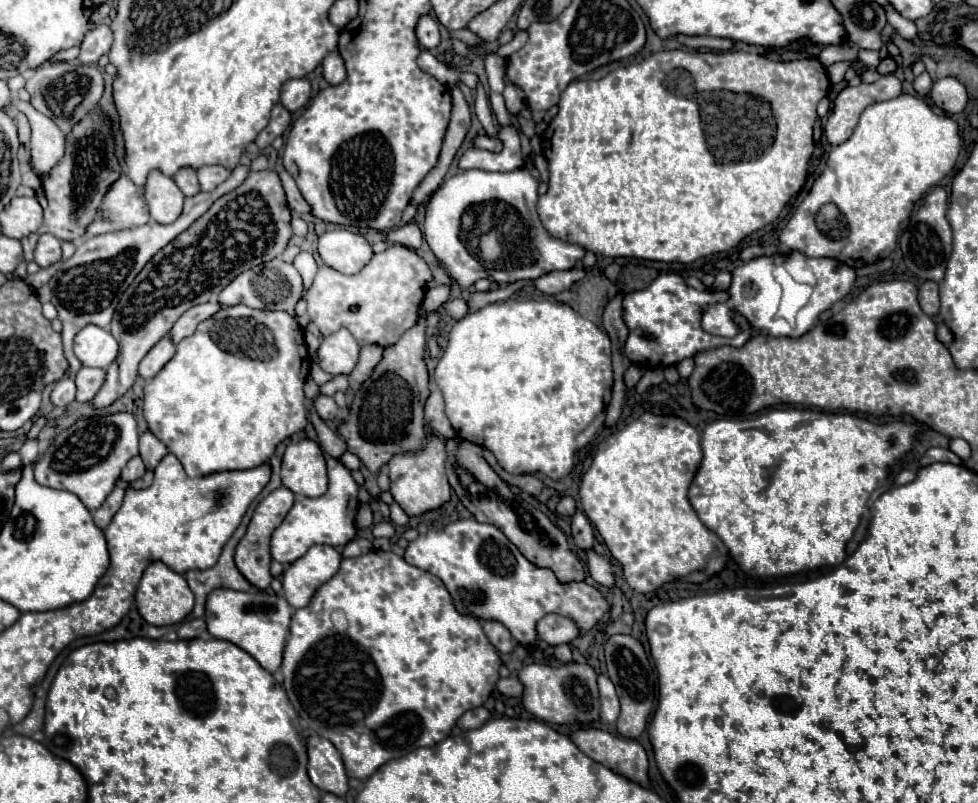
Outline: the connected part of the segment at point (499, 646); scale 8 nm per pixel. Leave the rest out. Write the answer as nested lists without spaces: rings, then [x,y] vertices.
[[[484,622],[484,632],[488,636],[488,640],[492,642],[492,646],[498,650],[498,652],[512,652],[514,650],[514,642],[512,642],[512,636],[508,632],[508,628],[500,622]]]

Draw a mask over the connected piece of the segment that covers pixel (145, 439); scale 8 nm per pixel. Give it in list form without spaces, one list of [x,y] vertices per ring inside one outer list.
[[[146,432],[140,436],[140,458],[144,460],[148,470],[154,470],[166,454],[168,454],[168,448],[152,432]]]

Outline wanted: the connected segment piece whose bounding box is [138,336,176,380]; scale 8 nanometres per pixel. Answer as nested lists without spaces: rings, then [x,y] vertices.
[[[164,336],[140,362],[138,366],[138,374],[144,378],[144,380],[152,380],[162,368],[164,364],[176,354],[176,346],[172,344],[172,340],[168,336]]]

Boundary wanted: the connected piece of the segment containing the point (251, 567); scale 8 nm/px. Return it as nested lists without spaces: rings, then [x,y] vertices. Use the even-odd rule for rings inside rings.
[[[278,488],[278,490],[272,490],[254,510],[254,516],[248,524],[248,530],[244,534],[244,538],[240,540],[238,548],[236,548],[236,566],[238,570],[248,578],[250,584],[254,584],[258,590],[268,590],[270,582],[272,582],[272,576],[270,576],[270,536],[272,532],[276,530],[276,526],[284,520],[284,516],[288,514],[288,510],[292,508],[294,504],[294,494],[288,490],[288,488]]]

